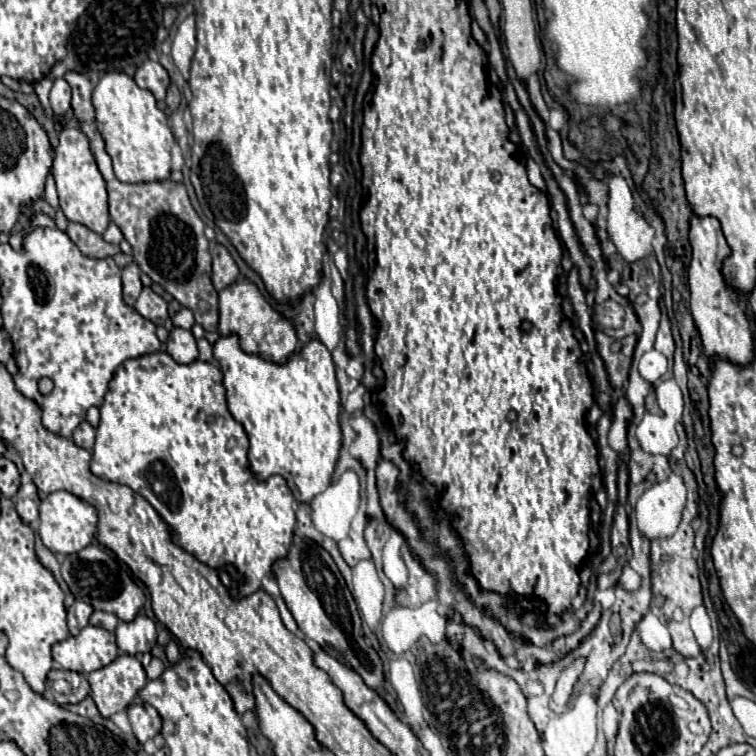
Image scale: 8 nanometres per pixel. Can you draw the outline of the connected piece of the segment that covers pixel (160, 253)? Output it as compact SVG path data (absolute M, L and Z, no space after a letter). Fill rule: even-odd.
M65 74L73 90L71 106L75 110L75 118L79 120L83 132L91 140L91 150L95 154L97 166L107 182L109 192L109 214L111 222L115 222L125 240L133 248L135 264L157 284L165 288L181 306L193 310L195 322L201 324L207 332L215 332L219 324L219 310L217 310L217 290L211 284L211 254L209 254L209 240L203 234L205 224L199 214L193 210L185 184L173 182L139 182L139 184L125 184L119 182L111 168L111 158L105 152L105 144L95 128L95 110L91 106L91 90L89 78L85 74Z

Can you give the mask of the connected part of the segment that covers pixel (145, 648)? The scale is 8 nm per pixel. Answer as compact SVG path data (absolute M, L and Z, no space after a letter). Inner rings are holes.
M137 614L131 622L119 622L115 636L119 650L125 654L149 652L157 642L155 622L145 614Z

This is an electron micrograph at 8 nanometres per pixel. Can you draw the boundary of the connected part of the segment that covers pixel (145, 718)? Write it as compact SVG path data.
M145 702L141 704L131 704L127 708L127 718L133 728L135 738L143 744L145 740L151 740L155 734L161 732L161 718L157 710Z

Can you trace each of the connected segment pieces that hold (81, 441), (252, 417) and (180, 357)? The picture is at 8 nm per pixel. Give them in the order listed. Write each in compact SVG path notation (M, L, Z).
M85 420L81 422L75 432L73 432L73 442L81 448L87 448L87 450L93 450L93 442L95 442L95 428Z
M229 334L217 338L217 342L213 344L213 356L223 372L223 386L227 392L229 412L237 422L245 426L247 436L251 440L249 462L257 478L265 480L273 474L281 474L299 502L309 502L309 498L323 492L331 484L343 438L339 428L339 388L337 378L333 374L335 370L331 352L319 340L309 340L283 364L275 364L271 360L261 358L259 354L243 352L239 346L239 336Z
M175 326L169 332L165 346L167 346L167 354L173 356L173 360L179 364L189 364L197 358L197 340L191 334L191 330L183 330Z

